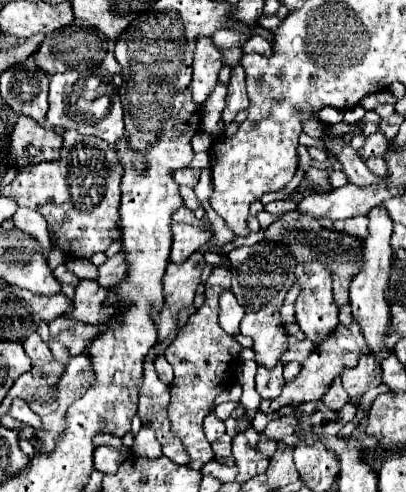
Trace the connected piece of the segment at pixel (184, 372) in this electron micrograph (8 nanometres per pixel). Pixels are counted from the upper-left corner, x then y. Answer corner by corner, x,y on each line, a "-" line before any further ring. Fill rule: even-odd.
215,266
207,286
205,286
205,302
195,314
189,316
187,324
179,330
177,338
165,350
165,358
171,362
175,370
175,378
171,382
171,404
169,404
169,420
173,432
183,440
187,454
191,456
189,468
201,470
203,464
215,458
211,444
203,434
203,420
211,412
213,400
231,386
231,380
237,376
237,356
241,352
241,344
229,336
219,326
219,296
223,290
231,288
231,272
223,266

